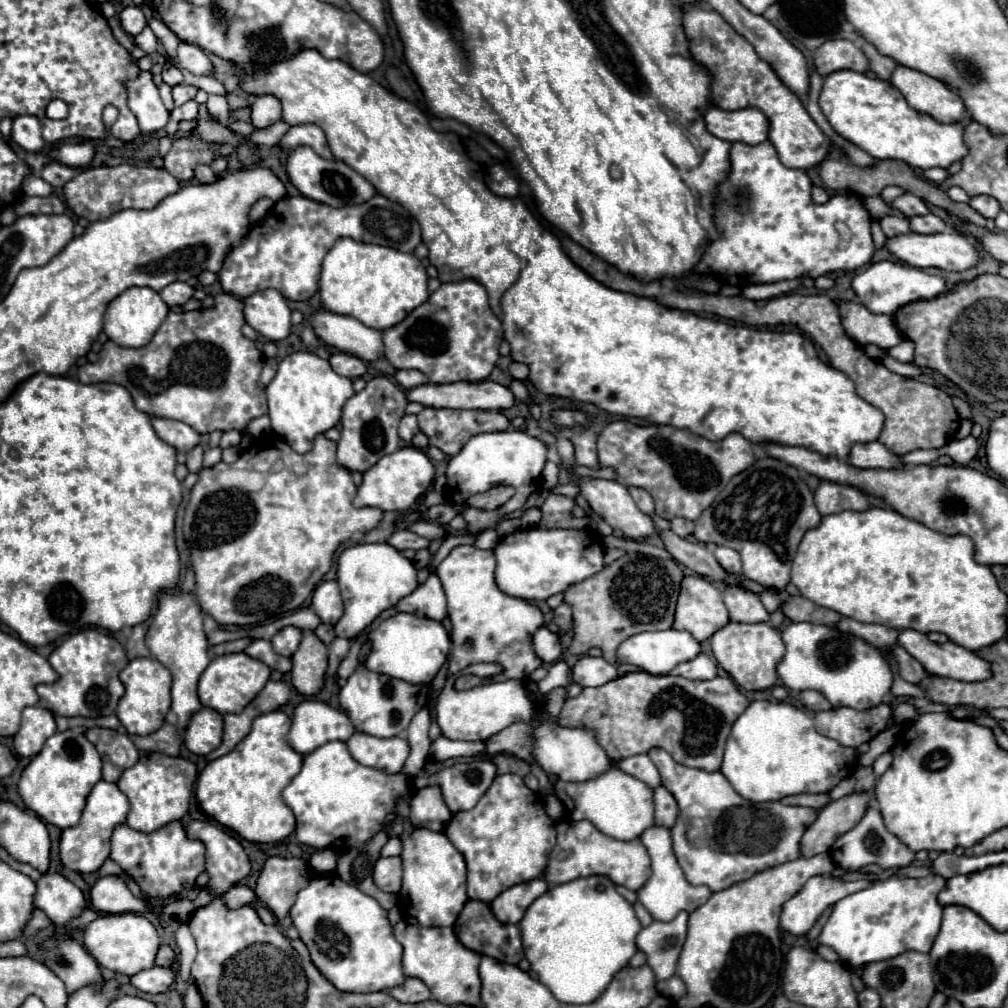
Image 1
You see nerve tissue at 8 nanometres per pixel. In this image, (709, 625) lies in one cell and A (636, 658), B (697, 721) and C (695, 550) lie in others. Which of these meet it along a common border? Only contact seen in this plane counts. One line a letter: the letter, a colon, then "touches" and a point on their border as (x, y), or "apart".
A: touches (687, 631)
B: apart
C: touches (704, 577)

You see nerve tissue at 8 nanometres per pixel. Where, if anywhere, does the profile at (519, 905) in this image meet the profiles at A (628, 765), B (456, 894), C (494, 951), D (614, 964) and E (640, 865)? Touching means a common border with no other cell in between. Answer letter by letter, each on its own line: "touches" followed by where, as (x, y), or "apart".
A: apart
B: apart
C: touches (499, 919)
D: touches (532, 903)
E: touches (546, 881)

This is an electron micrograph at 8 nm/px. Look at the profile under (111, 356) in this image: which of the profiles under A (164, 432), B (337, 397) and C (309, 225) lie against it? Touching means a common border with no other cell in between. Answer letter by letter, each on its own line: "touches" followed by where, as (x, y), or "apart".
A: touches (179, 421)
B: touches (266, 400)
C: touches (232, 294)

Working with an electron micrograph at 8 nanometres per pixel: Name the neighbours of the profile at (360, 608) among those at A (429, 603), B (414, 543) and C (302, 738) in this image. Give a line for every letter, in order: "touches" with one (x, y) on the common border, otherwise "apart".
A: touches (406, 595)
B: touches (393, 546)
C: apart

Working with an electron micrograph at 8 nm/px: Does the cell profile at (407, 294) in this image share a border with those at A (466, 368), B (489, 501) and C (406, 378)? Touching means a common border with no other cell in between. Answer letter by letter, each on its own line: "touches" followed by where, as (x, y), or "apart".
A: touches (408, 313)
B: apart
C: apart

